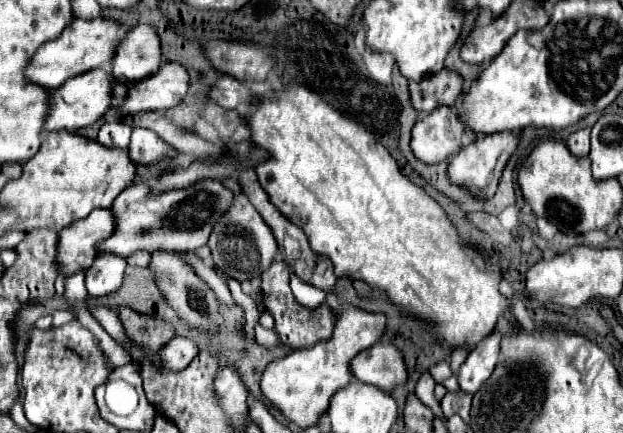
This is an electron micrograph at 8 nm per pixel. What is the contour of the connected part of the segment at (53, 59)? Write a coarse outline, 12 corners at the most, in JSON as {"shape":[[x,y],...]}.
{"shape":[[73,20],[35,52],[25,76],[59,88],[109,68],[121,24]]}

